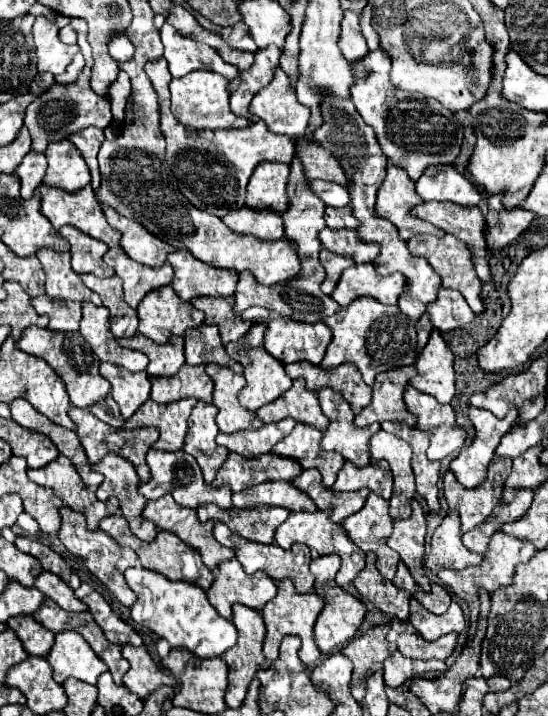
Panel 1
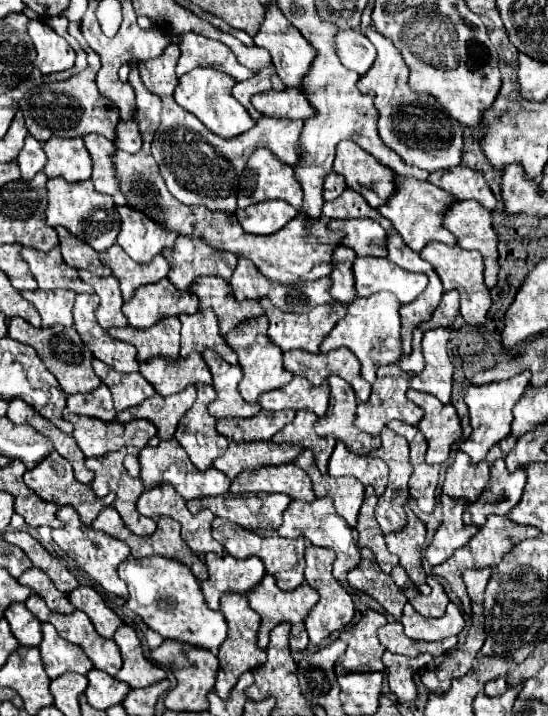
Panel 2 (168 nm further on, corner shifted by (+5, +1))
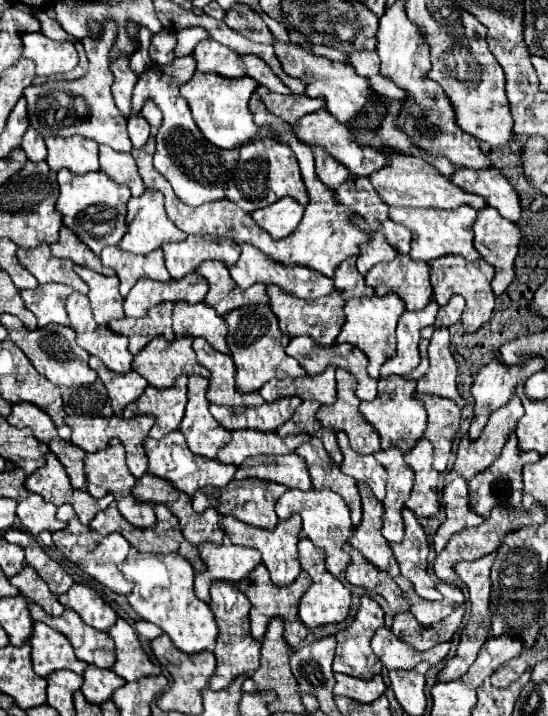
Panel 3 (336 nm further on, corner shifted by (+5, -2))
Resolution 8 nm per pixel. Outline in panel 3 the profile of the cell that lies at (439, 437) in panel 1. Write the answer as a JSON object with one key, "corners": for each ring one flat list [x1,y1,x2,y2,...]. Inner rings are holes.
{"corners":[[419,393,419,397,425,403,425,409,429,415,423,437,433,443,433,449,435,449,433,451,433,467,437,471,445,471,449,455,451,455,453,439,459,431,461,411,449,399,435,397,435,395,421,395,421,393]]}

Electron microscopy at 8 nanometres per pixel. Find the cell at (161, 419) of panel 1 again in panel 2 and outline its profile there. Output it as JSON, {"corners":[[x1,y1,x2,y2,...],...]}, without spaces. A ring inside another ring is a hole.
{"corners":[[189,386,183,392,171,394,171,396,153,394,151,398,133,406,131,410,119,412,117,420,119,422,129,422,133,418,151,420,157,426,157,434,150,439,148,445,157,447,159,442,173,438,181,416,191,408,193,402,195,402,195,386]]}

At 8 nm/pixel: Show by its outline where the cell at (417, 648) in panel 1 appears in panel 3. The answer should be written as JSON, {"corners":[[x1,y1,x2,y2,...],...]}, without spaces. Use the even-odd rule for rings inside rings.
{"corners":[[381,627,371,641,371,649,387,669,413,669,421,661,437,665,441,659,447,657,449,647,451,643,439,643,429,651,415,651,411,645,401,643,387,627]]}

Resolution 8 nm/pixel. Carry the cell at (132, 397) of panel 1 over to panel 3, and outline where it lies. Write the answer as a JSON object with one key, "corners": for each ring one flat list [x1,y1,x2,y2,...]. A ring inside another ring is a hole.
{"corners":[[91,357,89,359,89,367,99,375,99,379,103,381,103,385,107,387,107,393,109,393,109,399,111,399,111,407,113,407,113,413,117,417,123,413,123,409,129,403,133,403,135,399,139,399,139,395,149,385,135,371,125,373,125,375,119,375,119,373,113,373,113,371,105,369,103,361,97,359,97,357]]}

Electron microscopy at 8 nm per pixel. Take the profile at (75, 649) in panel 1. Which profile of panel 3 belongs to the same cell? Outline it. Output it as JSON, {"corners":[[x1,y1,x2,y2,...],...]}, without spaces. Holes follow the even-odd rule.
{"corners":[[35,623,29,645,33,669,41,677,47,677,59,669,69,669,81,675,87,667,87,663,75,657,71,643,59,631,53,631,45,623]]}

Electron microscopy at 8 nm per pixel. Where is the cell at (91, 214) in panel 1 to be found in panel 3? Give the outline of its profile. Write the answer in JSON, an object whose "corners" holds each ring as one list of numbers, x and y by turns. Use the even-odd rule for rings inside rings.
{"corners":[[61,169,57,173,59,183,59,199,57,199,57,211,63,215,63,225,69,227,95,255,101,253,107,245,117,245,125,231,125,215,127,215,127,201,129,201,129,189,125,185,117,185,103,173,87,173,87,175,71,175,67,169]]}

